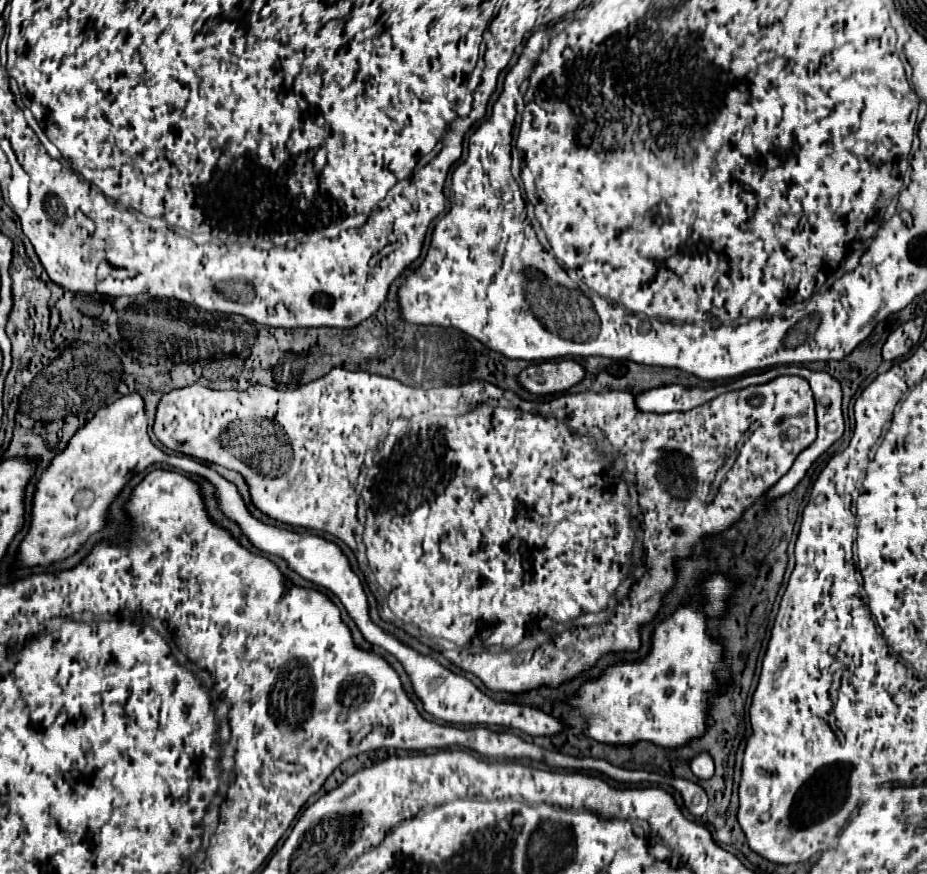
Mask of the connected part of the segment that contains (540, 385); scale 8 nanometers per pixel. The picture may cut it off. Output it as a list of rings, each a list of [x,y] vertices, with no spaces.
[[[567,359],[529,365],[517,375],[517,383],[531,395],[549,395],[567,391],[569,387],[577,385],[583,377],[585,369],[579,363]]]

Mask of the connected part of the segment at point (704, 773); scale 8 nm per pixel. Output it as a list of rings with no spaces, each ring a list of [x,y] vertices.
[[[707,753],[697,755],[697,757],[691,761],[691,771],[693,771],[693,775],[699,777],[699,779],[711,779],[711,777],[713,777],[713,759],[711,759]]]

